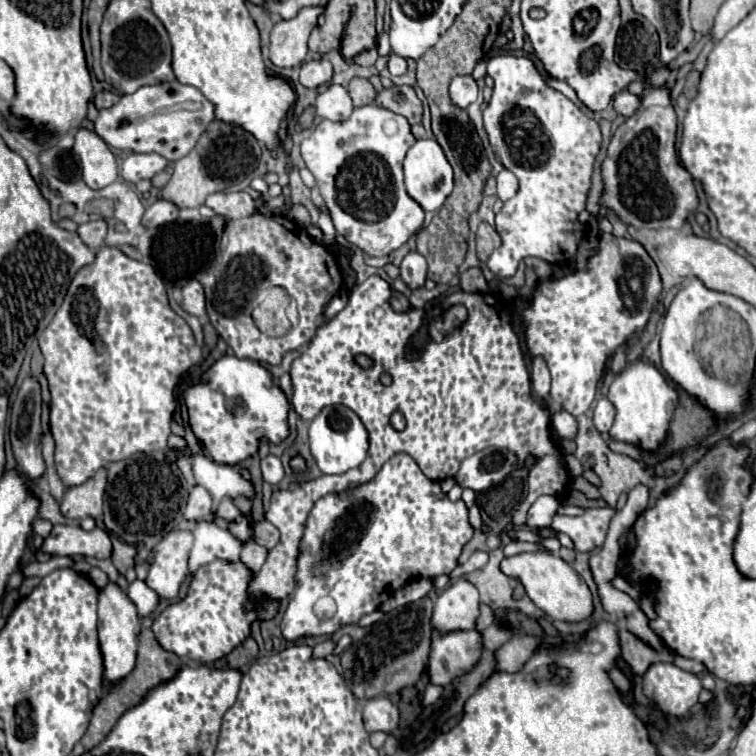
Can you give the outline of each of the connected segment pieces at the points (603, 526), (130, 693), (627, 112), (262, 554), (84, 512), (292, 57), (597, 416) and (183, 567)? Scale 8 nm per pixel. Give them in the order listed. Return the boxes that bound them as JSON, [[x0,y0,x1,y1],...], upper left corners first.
[[556,507,614,551],[74,629,184,755],[614,89,642,117],[240,541,268,575],[60,469,106,519],[270,5,322,67],[594,397,616,433],[146,529,194,599]]

